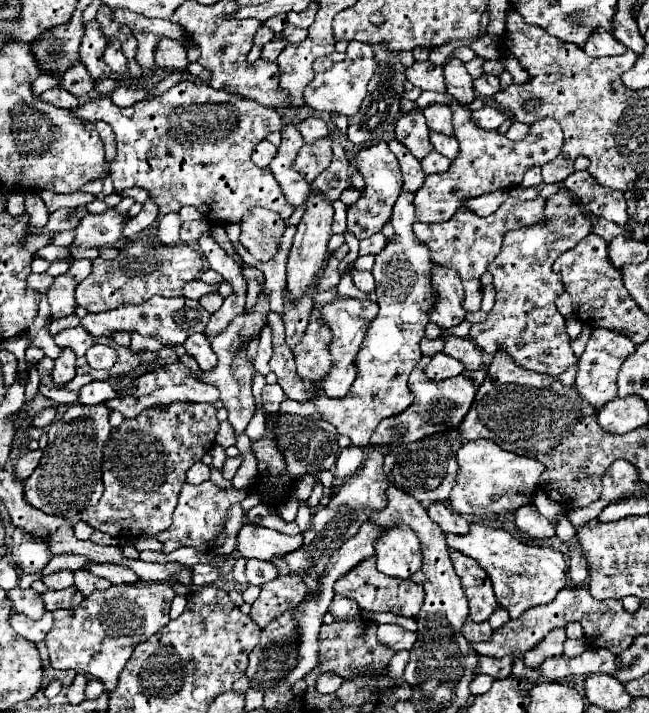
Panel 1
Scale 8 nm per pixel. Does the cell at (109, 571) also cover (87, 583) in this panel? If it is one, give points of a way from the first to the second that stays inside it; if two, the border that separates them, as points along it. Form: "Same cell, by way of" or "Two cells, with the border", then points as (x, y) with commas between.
Two cells, with the border (87, 569), (91, 574), (96, 574), (98, 577), (106, 578), (107, 580), (109, 580), (109, 582), (111, 582), (112, 585)

